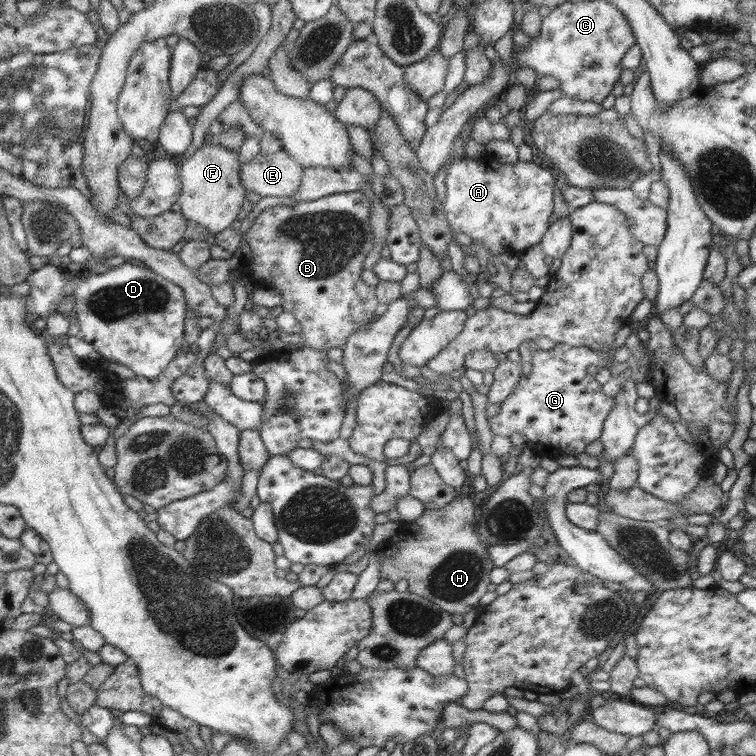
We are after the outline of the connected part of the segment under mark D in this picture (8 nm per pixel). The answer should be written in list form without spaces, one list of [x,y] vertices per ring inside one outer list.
[[[124,262],[103,274],[87,274],[75,284],[72,294],[72,316],[79,327],[78,336],[92,345],[100,355],[100,361],[115,362],[130,368],[136,376],[156,377],[180,350],[184,337],[186,300],[179,286],[155,275],[147,267],[141,268]]]

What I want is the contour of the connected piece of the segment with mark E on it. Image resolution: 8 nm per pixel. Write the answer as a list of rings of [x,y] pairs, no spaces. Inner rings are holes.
[[[283,150],[271,155],[257,154],[249,163],[241,164],[239,182],[245,192],[253,192],[260,197],[291,197],[297,191],[301,170],[302,167]]]

